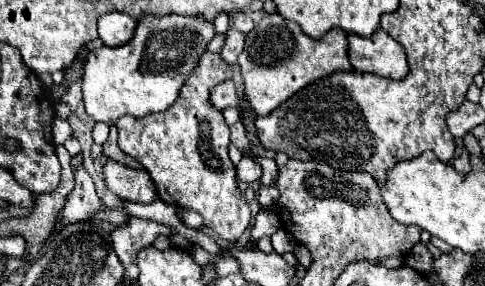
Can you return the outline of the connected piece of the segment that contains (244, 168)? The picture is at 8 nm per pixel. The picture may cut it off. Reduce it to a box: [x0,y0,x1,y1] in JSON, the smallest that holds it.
[236,156,262,184]

